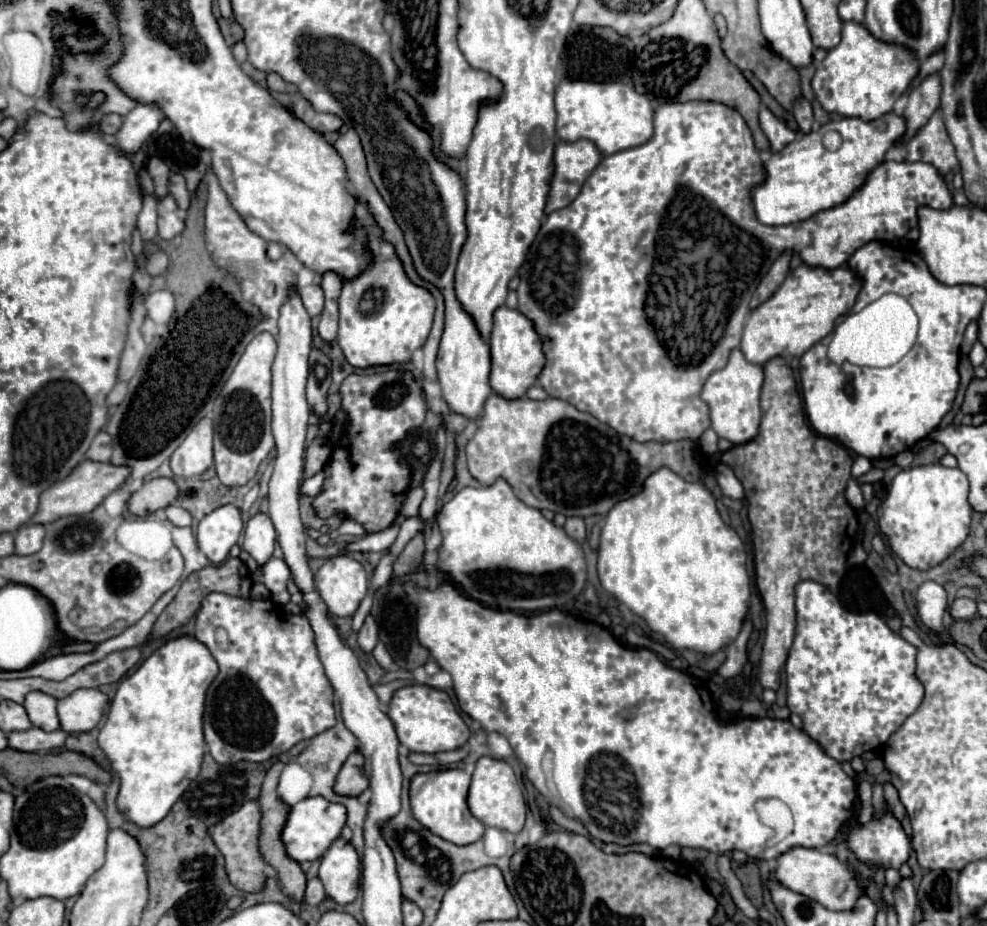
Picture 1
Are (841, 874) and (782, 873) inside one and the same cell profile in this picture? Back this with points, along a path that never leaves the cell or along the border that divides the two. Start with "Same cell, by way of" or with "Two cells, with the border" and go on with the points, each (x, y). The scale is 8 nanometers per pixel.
Same cell, by way of (839, 873)

